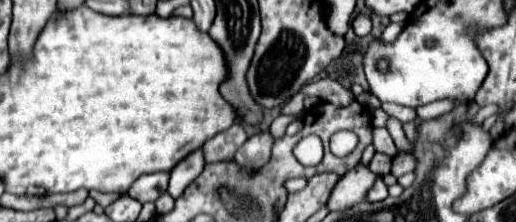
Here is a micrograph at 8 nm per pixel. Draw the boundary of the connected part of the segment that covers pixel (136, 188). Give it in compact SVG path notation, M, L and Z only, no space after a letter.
M161 171L161 173L149 173L139 177L131 189L127 191L129 197L137 199L139 203L147 203L147 201L157 201L159 195L167 189L167 181L169 181L169 171Z

